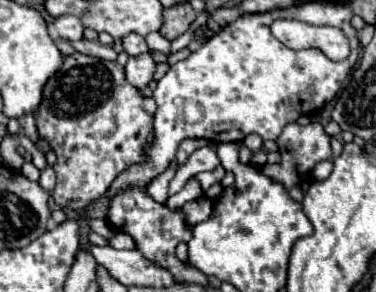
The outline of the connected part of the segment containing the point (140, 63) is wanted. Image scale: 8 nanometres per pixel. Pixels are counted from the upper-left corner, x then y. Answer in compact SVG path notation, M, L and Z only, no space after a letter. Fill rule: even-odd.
M146 52L146 54L140 54L140 56L128 58L128 64L126 64L124 70L126 70L126 80L134 88L142 90L142 88L146 88L150 84L152 74L156 70L156 62L152 60L150 52Z

